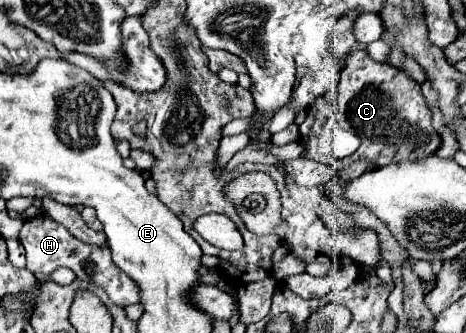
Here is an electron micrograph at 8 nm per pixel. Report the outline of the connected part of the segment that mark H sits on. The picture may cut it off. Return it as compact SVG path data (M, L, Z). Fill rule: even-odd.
M40 214L38 218L32 218L32 220L24 222L24 226L20 230L20 242L26 250L26 268L30 272L48 276L56 268L66 266L80 280L86 280L86 282L92 282L92 284L100 286L116 306L128 306L128 304L138 302L136 284L112 262L108 246L92 246L92 244L86 244L86 242L78 240L64 226L54 222L48 214Z

